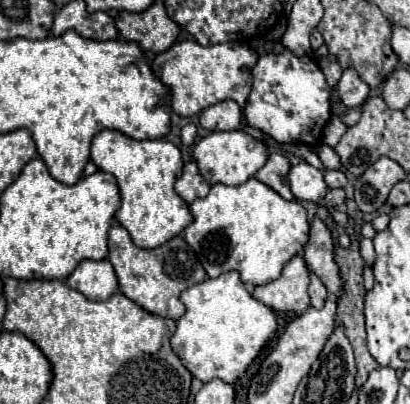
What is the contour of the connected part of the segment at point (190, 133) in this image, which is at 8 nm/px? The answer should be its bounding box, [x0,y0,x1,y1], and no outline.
[180,124,197,146]

